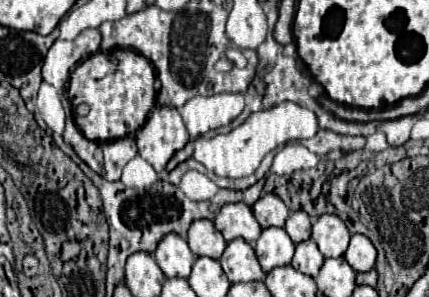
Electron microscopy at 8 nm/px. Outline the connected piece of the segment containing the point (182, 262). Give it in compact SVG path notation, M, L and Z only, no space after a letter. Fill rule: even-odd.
M169 232L169 236L163 236L163 240L161 240L161 244L157 244L157 250L153 256L167 278L175 278L175 276L189 278L191 266L197 258L197 256L193 256L189 244L175 232Z

